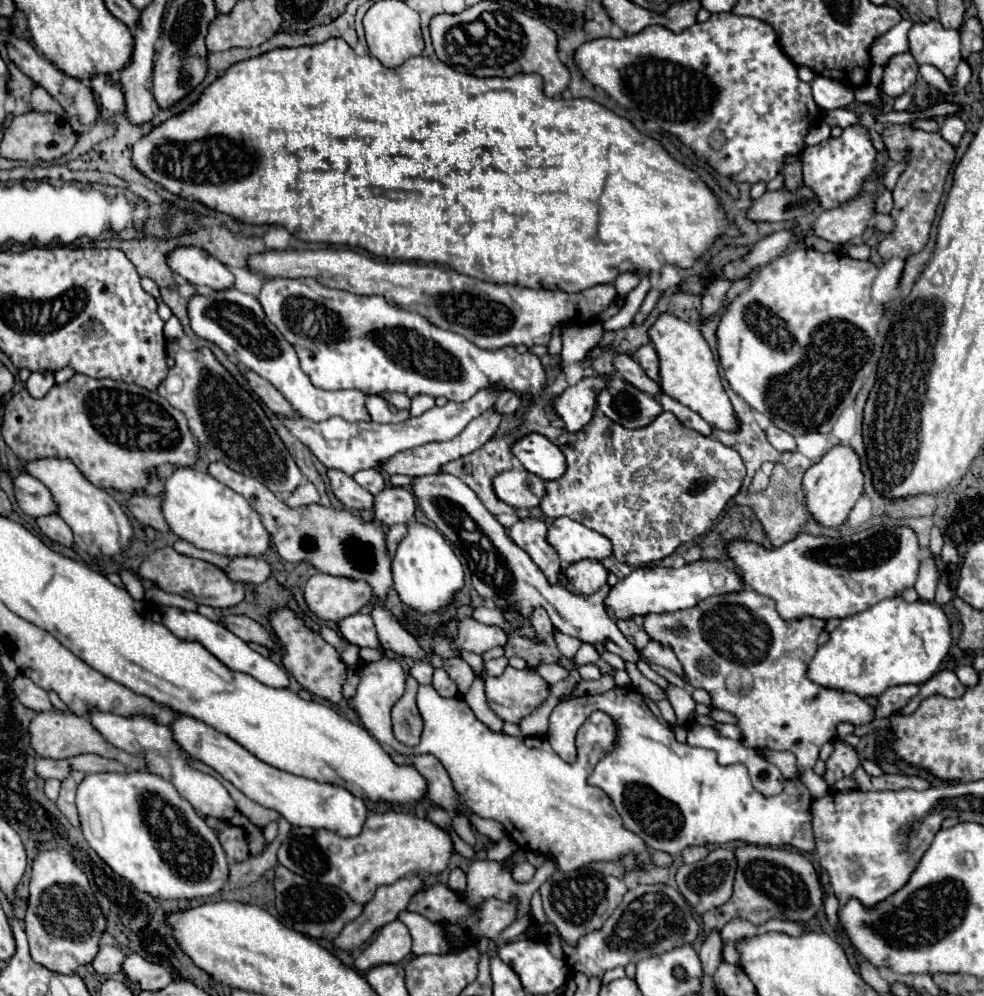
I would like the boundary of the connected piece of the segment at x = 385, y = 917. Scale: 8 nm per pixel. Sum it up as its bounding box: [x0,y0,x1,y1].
[332,876,422,950]

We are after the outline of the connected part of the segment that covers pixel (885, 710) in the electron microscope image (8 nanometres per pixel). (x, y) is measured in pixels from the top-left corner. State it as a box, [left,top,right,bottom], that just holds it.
[876,684,920,718]

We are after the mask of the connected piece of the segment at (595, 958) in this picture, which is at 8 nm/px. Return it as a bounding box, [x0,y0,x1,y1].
[560,884,702,978]

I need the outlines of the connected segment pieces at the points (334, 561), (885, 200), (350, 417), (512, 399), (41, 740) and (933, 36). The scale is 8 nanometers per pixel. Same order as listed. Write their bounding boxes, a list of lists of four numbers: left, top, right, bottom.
[[210,462,426,660],[876,190,892,214],[188,288,370,422],[494,392,520,416],[30,712,146,770],[910,22,960,78]]

